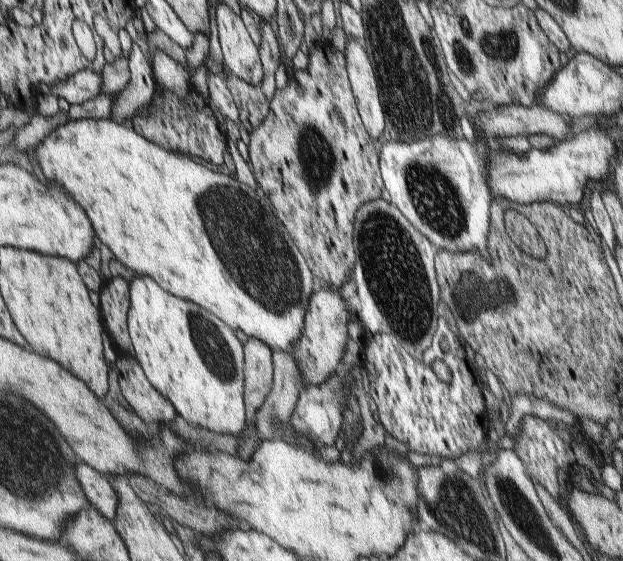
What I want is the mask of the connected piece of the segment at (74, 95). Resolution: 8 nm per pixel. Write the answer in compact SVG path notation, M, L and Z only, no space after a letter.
M82 70L68 80L60 80L51 90L56 97L67 99L73 104L86 104L88 100L96 100L102 96L104 76L94 70Z

